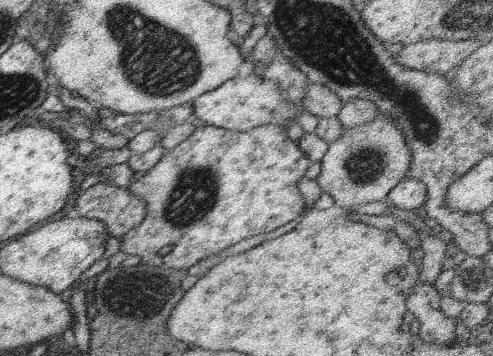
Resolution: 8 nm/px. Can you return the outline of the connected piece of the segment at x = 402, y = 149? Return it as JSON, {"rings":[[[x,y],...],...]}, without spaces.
{"rings":[[[377,115],[365,125],[353,129],[344,127],[341,137],[329,144],[329,149],[320,160],[321,173],[316,181],[322,193],[331,195],[337,206],[351,207],[384,201],[393,187],[409,176],[411,152],[404,133],[395,121],[385,115]]]}

